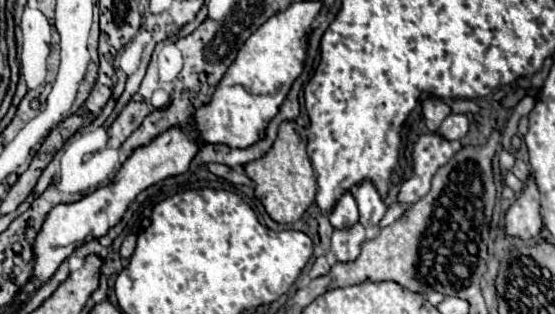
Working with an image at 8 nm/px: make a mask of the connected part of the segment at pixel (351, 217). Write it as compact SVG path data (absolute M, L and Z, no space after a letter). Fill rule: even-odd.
M346 191L336 203L334 209L330 211L330 223L334 229L344 229L350 227L358 221L358 207L356 207L356 199L350 191Z

